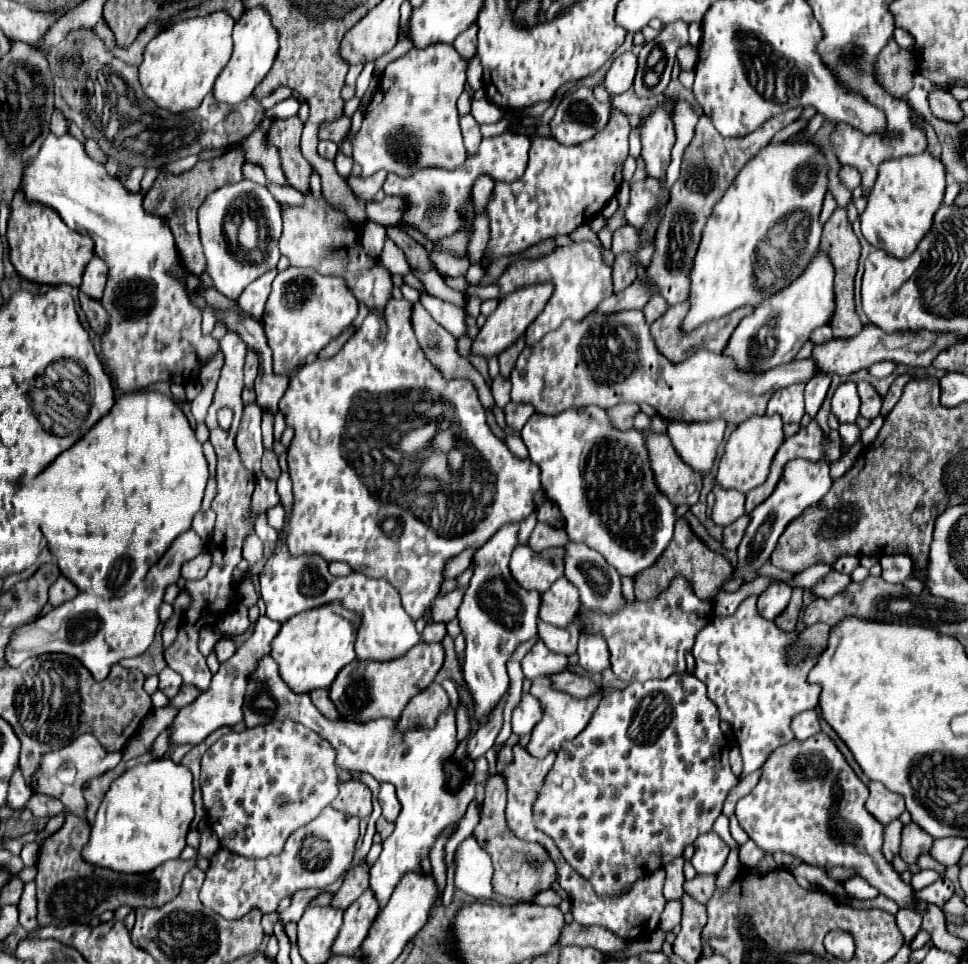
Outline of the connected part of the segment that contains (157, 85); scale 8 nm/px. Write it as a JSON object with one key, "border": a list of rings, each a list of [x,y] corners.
{"border":[[[214,11],[206,17],[186,19],[180,23],[174,23],[170,29],[160,31],[144,51],[144,61],[140,63],[140,83],[144,93],[160,107],[166,107],[172,113],[180,113],[186,109],[194,109],[202,103],[206,93],[214,87],[214,81],[218,73],[224,69],[226,61],[232,55],[232,27],[234,19],[228,11]]]}

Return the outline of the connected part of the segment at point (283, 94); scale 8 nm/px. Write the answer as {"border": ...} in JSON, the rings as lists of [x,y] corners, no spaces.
{"border":[[[280,86],[259,102],[264,108],[272,108],[290,97],[292,97],[292,91],[288,87]]]}

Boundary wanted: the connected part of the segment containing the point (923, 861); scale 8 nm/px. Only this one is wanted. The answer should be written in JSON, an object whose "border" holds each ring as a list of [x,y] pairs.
{"border":[[[922,855],[922,857],[918,859],[917,865],[921,870],[934,869],[934,871],[938,871],[940,875],[946,871],[946,865],[942,865],[942,863],[934,861],[934,859],[932,859],[932,855]]]}

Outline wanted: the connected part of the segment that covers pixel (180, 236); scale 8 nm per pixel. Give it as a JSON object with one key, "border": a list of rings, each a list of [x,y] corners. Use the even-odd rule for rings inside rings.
{"border":[[[228,151],[224,155],[218,155],[218,157],[212,157],[206,161],[198,161],[190,171],[184,171],[180,175],[172,175],[172,173],[164,171],[156,177],[154,185],[150,187],[150,191],[144,197],[144,205],[148,211],[152,211],[160,217],[166,217],[170,221],[174,239],[176,239],[176,243],[182,243],[182,253],[188,253],[190,271],[198,277],[204,273],[204,265],[206,265],[200,237],[198,237],[198,223],[196,223],[198,207],[202,205],[206,195],[210,195],[218,187],[224,187],[226,183],[242,181],[242,173],[240,173],[242,163],[244,163],[242,151]]]}

